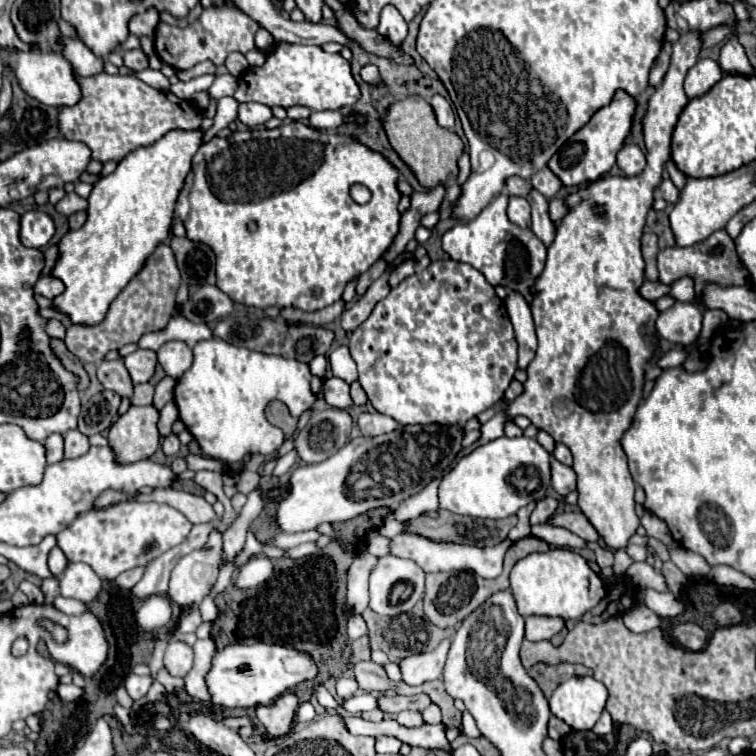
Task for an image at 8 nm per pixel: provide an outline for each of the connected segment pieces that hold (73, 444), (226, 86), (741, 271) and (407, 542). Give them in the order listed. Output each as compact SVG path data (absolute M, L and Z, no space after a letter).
M70 430L64 434L64 458L78 458L86 454L88 448L90 448L88 438L82 432Z
M220 74L220 76L216 76L216 80L214 80L214 84L210 86L208 92L214 100L218 100L222 96L232 96L236 86L238 84L236 84L236 78L232 74Z
M726 230L714 232L708 240L702 244L694 244L690 248L666 248L658 254L658 270L660 270L660 282L676 282L684 276L690 276L696 286L696 304L702 306L702 292L708 284L718 284L722 288L728 286L748 286L750 284L750 274L740 262L736 254L734 240L728 236Z
M398 534L390 538L390 554L398 558L414 560L424 572L450 572L450 570L472 570L482 578L496 578L502 572L502 556L506 548L510 546L510 540L504 540L502 544L494 548L478 548L478 546L460 546L460 544L444 544L444 542L432 542L424 536L414 534Z

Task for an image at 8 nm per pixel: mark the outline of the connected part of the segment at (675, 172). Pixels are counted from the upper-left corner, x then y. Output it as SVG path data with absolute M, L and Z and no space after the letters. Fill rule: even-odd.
M670 158L666 164L664 164L664 168L668 170L670 180L672 180L672 182L674 182L678 188L682 188L682 184L684 184L684 174L682 174L682 172L676 168L676 164L672 162L672 158Z

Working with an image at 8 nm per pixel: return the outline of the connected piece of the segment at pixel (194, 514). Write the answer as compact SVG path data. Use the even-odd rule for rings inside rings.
M156 488L150 496L140 494L134 500L166 502L166 504L174 506L176 510L180 510L192 524L206 524L210 520L216 520L212 506L202 496L194 496L194 494L188 494L182 490L174 490L174 488Z

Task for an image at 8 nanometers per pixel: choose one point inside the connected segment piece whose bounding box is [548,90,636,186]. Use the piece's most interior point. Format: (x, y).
(591, 152)

